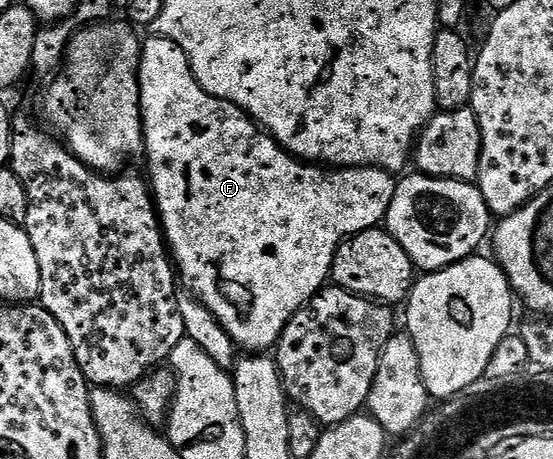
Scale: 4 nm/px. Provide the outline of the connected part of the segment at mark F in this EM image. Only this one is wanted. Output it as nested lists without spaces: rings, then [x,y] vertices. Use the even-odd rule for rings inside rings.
[[[155,34],[149,35],[149,40],[145,39],[141,46],[141,60],[139,70],[140,81],[140,121],[144,127],[144,150],[143,155],[148,156],[148,176],[150,181],[150,191],[152,199],[156,205],[156,215],[160,217],[160,226],[164,233],[167,251],[170,253],[171,259],[174,261],[175,271],[178,273],[179,283],[182,285],[183,291],[189,296],[193,296],[196,300],[202,301],[206,306],[206,310],[210,310],[210,314],[214,314],[214,318],[218,318],[220,325],[226,330],[226,334],[230,334],[233,342],[248,354],[264,354],[269,350],[275,349],[276,344],[280,341],[280,335],[286,330],[286,326],[290,322],[290,318],[303,306],[306,302],[310,302],[310,298],[314,298],[321,288],[329,283],[332,274],[332,263],[334,262],[334,254],[338,250],[338,246],[342,241],[348,239],[349,236],[356,236],[359,232],[365,232],[368,228],[375,228],[385,223],[388,211],[390,210],[390,202],[394,202],[394,190],[396,189],[398,180],[393,173],[388,172],[385,168],[337,168],[324,167],[316,162],[301,162],[296,157],[291,156],[282,145],[276,141],[273,136],[263,131],[259,124],[252,117],[246,115],[245,112],[237,104],[226,102],[222,98],[218,98],[214,94],[210,94],[203,88],[194,78],[194,70],[190,66],[190,62],[186,58],[186,54],[182,50],[182,46],[178,46],[174,42],[170,42],[166,38]]]

